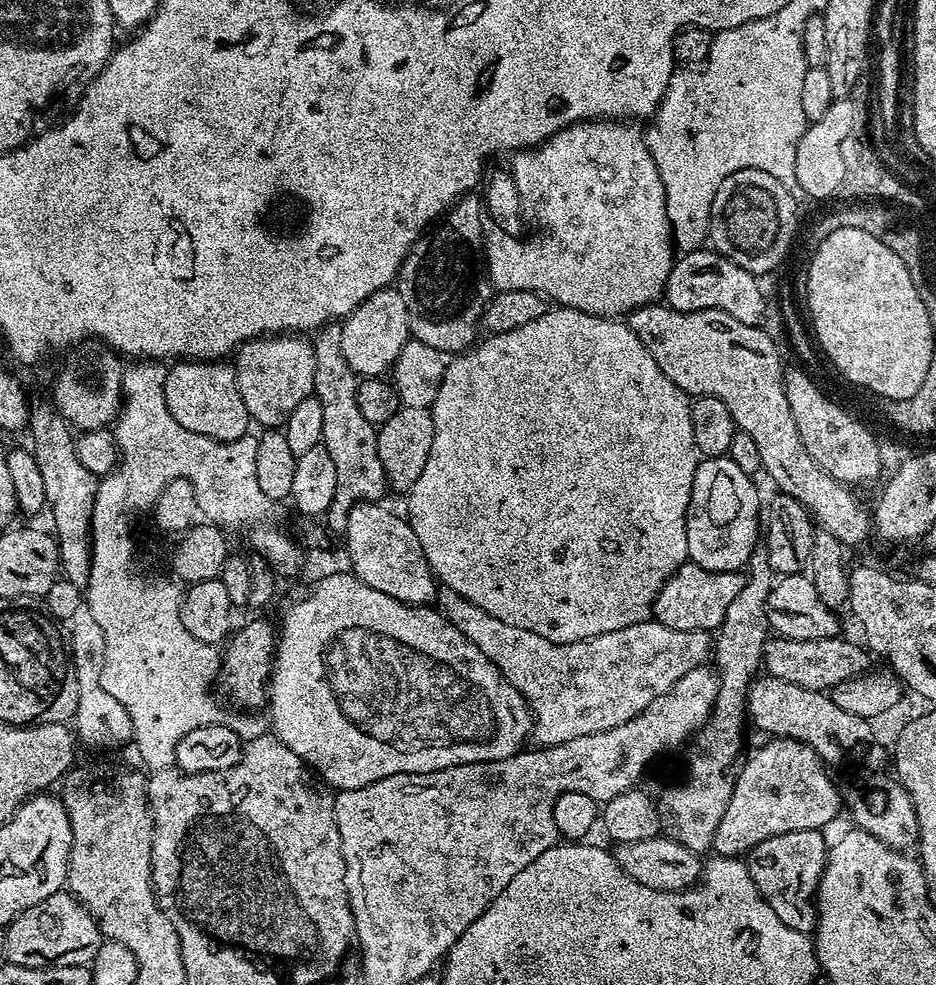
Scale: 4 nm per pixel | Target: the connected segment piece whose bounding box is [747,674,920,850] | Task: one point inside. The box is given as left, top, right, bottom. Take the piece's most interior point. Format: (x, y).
(845, 741)

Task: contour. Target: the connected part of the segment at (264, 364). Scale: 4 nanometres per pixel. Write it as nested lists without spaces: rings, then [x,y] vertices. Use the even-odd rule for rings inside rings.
[[[273,334],[248,340],[234,353],[234,367],[238,394],[246,402],[246,410],[268,430],[279,429],[290,418],[294,406],[313,395],[314,350],[313,341],[300,334]]]

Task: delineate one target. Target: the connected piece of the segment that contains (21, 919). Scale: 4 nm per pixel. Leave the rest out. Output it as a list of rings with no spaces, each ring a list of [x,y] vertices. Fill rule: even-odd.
[[[61,890],[38,902],[38,906],[30,906],[30,910],[18,914],[18,918],[14,918],[7,925],[4,960],[10,964],[31,968],[75,964],[88,966],[98,954],[101,943],[100,928],[95,918],[71,892]]]

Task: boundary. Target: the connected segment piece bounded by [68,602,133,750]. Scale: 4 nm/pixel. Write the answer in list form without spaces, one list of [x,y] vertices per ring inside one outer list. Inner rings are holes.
[[[86,602],[80,603],[77,612],[68,621],[68,645],[78,682],[78,706],[72,722],[79,743],[90,748],[106,750],[118,748],[133,739],[133,723],[122,702],[113,698],[101,684],[103,663],[106,662],[106,638],[102,626],[95,621],[94,614]]]

